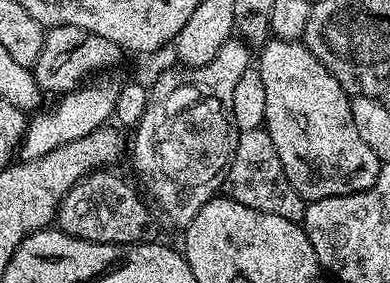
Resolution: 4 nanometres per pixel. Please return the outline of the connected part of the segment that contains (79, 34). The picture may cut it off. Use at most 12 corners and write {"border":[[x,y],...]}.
{"border":[[52,26],[33,71],[62,96],[110,71],[125,51],[97,32]]}

